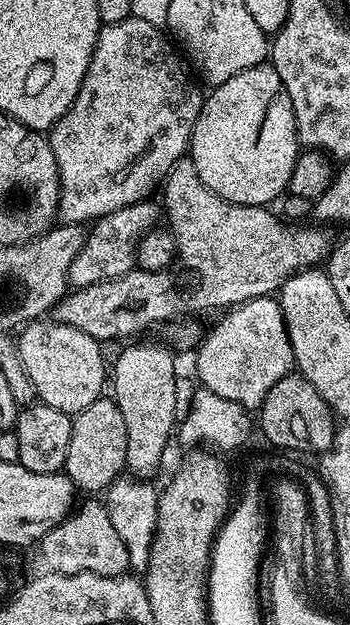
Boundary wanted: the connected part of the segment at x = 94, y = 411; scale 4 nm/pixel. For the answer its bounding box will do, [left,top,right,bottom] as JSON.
[63,395,127,492]

